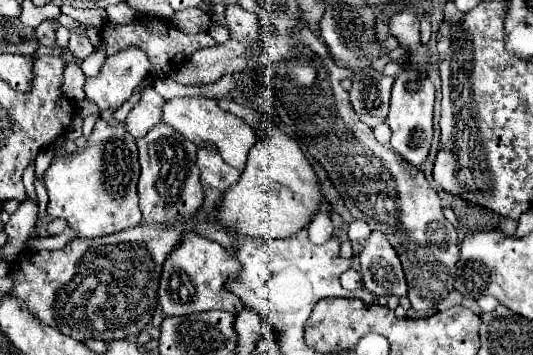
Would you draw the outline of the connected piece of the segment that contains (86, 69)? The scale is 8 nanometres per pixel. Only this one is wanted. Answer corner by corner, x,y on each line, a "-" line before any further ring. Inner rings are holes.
100,42
98,50
96,50
94,54
90,54
90,56
80,64
84,76
96,76
96,74
100,72
100,66
104,64
104,58
106,58
106,50
104,50
104,42

